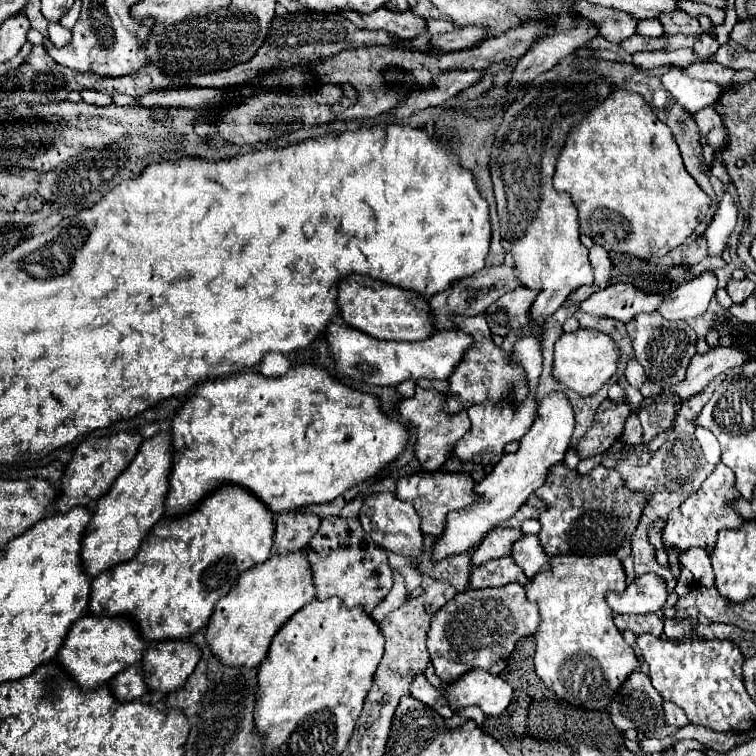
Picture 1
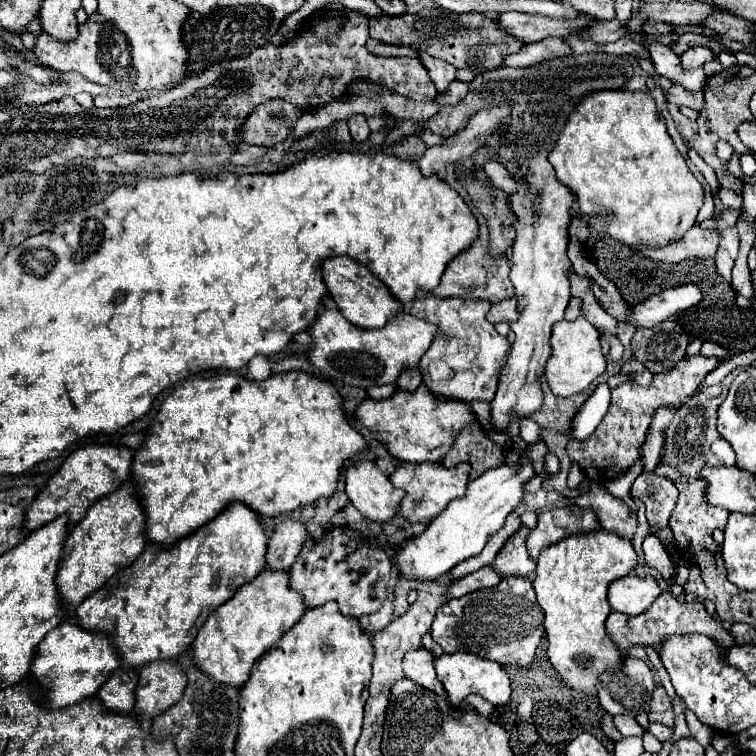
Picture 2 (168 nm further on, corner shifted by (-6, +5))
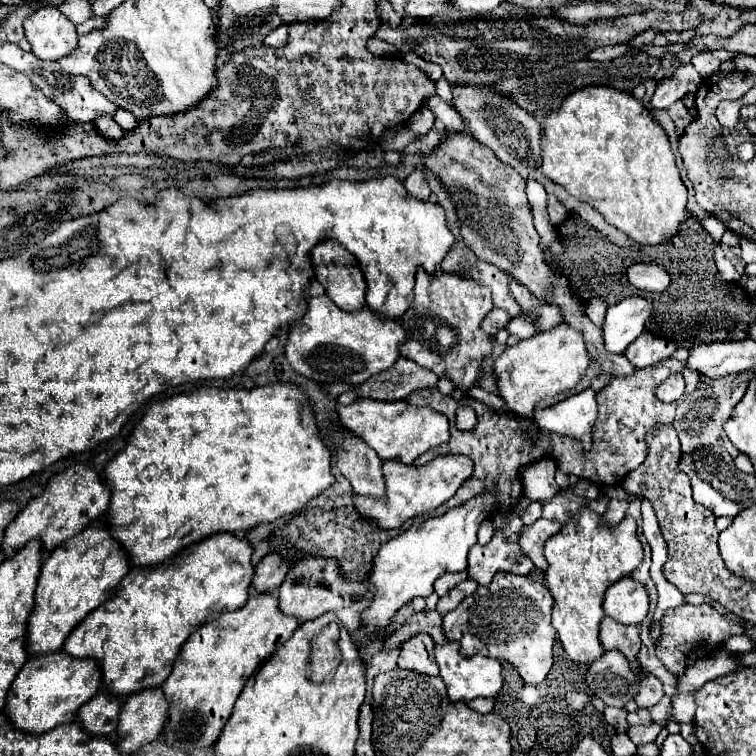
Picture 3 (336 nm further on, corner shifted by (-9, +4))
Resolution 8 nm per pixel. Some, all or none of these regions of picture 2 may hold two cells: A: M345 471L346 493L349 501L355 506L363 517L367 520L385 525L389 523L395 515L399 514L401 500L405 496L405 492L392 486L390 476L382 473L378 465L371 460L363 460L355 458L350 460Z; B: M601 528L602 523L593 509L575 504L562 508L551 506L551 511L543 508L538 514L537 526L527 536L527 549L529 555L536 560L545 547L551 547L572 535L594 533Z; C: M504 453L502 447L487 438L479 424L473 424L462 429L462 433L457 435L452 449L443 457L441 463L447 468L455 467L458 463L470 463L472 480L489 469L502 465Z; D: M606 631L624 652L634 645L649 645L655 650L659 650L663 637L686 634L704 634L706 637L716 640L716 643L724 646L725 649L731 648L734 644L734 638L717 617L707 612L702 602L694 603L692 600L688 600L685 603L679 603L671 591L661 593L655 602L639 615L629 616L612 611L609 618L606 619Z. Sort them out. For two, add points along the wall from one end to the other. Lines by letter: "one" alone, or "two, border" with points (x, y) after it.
A: one
B: one
C: one
D: one

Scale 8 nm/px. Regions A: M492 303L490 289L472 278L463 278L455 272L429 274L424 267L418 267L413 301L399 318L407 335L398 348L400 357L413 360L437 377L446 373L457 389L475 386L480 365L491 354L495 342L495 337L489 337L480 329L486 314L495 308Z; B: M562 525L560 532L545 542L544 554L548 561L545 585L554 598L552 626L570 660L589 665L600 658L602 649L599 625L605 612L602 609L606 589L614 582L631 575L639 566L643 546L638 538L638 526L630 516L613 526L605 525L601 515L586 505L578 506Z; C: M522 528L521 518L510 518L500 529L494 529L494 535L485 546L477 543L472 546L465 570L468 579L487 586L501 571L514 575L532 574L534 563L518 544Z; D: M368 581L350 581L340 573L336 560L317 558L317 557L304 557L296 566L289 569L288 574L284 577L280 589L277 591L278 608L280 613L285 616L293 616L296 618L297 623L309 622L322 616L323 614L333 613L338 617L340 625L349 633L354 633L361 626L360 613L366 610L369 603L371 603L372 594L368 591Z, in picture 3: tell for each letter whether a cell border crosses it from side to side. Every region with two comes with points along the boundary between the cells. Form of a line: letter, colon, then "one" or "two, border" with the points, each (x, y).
A: one
B: one
C: one
D: one

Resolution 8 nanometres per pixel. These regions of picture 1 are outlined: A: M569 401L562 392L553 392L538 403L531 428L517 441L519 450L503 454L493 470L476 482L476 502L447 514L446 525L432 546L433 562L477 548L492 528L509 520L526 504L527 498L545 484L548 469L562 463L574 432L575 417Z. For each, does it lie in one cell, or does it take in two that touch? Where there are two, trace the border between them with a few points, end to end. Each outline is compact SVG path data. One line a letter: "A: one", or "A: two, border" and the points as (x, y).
A: one

